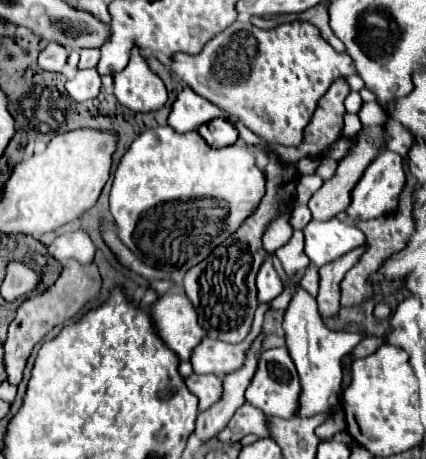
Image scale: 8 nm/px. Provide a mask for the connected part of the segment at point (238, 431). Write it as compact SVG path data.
M243 403L233 415L233 419L229 421L229 427L225 427L217 437L223 443L235 443L249 433L255 433L257 437L269 437L267 417L263 415L263 411L255 409L251 403Z

